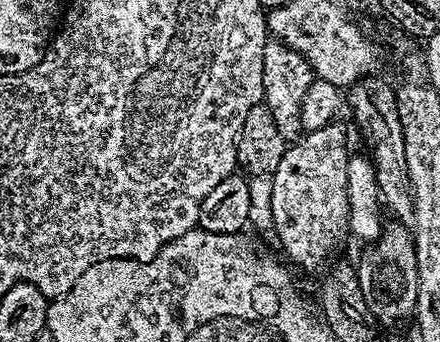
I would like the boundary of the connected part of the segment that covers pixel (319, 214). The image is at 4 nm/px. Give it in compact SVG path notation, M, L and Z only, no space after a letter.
M332 122L312 132L304 131L298 140L288 143L281 162L277 162L277 170L270 173L270 177L273 182L273 235L279 239L284 254L288 256L286 259L307 272L315 272L319 267L322 269L332 259L331 252L337 251L339 243L349 236L349 151L346 130L339 122Z

